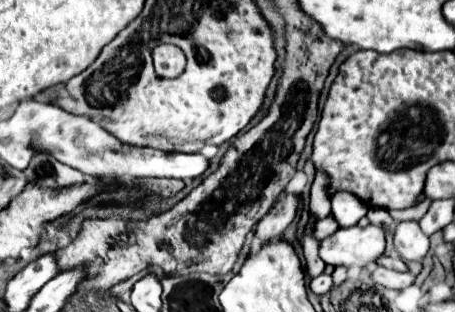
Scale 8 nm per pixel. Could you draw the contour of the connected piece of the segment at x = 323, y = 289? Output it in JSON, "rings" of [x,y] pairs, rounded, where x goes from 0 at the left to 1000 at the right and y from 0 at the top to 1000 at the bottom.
{"rings":[[[710,875],[710,881],[701,881],[701,888],[692,888],[692,894],[684,901],[684,933],[697,939],[697,946],[719,939],[727,920],[732,920],[732,888],[719,881],[719,875]]]}

